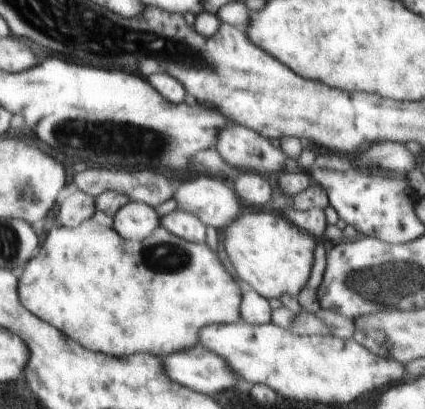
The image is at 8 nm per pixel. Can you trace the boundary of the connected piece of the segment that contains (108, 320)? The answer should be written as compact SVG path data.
M101 213L73 229L49 229L39 253L25 263L17 282L21 303L33 315L76 340L81 347L121 357L134 353L165 357L197 346L197 331L205 325L233 325L241 321L239 305L243 288L239 288L218 259L217 251L212 251L205 241L191 243L159 226L145 239L134 242L133 253L133 243L119 235L113 227L113 215Z

